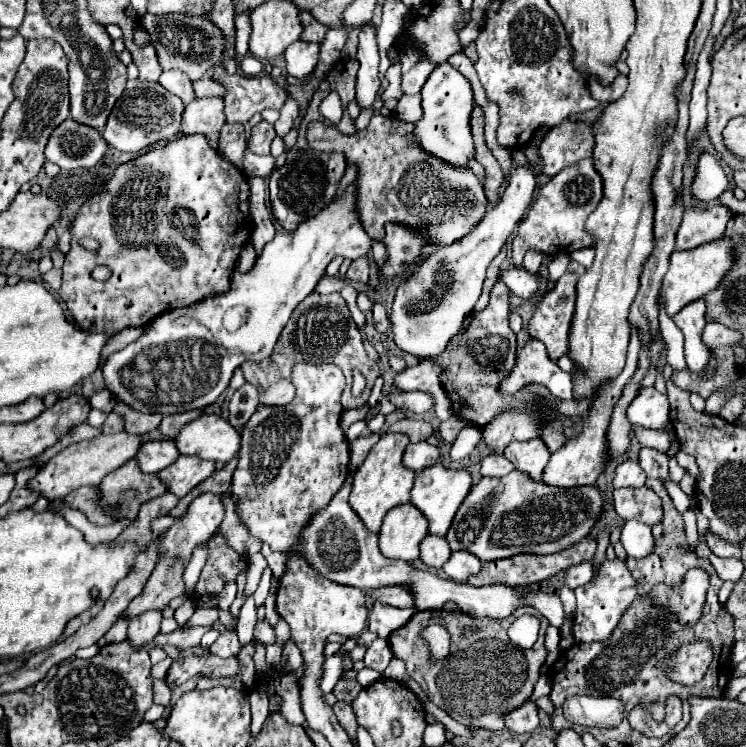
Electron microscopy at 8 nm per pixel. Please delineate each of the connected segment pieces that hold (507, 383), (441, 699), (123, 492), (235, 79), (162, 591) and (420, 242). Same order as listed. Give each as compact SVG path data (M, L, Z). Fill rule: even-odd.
M530 340L516 358L512 372L500 382L502 394L516 394L524 384L538 382L544 384L556 398L572 400L574 378L558 368L546 356L546 348L538 340Z
M522 608L514 612L508 620L476 620L464 612L446 612L446 610L426 610L416 612L406 626L392 632L390 648L394 656L404 660L408 674L412 678L424 682L424 690L428 698L450 714L456 722L466 728L486 728L486 730L502 730L504 716L516 708L520 708L532 694L534 684L538 682L540 668L548 656L544 646L544 632L548 620L534 608ZM522 614L533 614L540 621L538 640L530 650L524 650L508 640L506 630L510 624ZM430 624L440 624L450 632L452 646L450 654L444 660L434 662L430 658L428 642L420 636L422 628ZM472 630L472 634L466 634Z
M130 460L128 464L120 466L116 472L108 474L102 484L98 486L100 488L100 494L102 494L102 504L110 506L106 508L110 514L114 514L116 520L124 520L124 518L136 518L138 514L138 508L148 502L152 496L160 496L160 492L166 492L166 486L164 482L156 476L156 474L144 474L138 466L136 460Z
M216 66L212 78L222 82L226 88L224 96L224 114L226 122L246 124L252 114L262 112L266 108L280 110L286 102L286 90L278 86L272 78L258 76L242 76L242 74L226 74L224 68Z
M168 560L158 562L142 594L128 604L128 608L120 614L120 620L132 620L148 610L164 610L172 598L186 592L182 572L184 568L180 568L180 564L168 564Z
M388 224L384 244L388 248L388 262L382 268L382 274L388 278L398 274L402 270L402 264L418 260L428 246L422 236L416 236L414 232L408 232L408 228L400 228L398 224Z

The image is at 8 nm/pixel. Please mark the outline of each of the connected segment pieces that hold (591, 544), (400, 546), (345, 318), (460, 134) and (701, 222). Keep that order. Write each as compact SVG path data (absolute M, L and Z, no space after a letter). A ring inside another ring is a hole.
M588 538L582 540L580 544L576 544L576 548L570 548L568 552L562 552L560 556L536 556L536 554L520 554L520 556L512 556L512 558L504 558L504 560L494 560L494 562L486 562L484 564L484 572L480 572L480 576L472 576L472 580L468 580L472 586L486 586L486 584L536 584L536 582L544 582L560 572L564 572L566 568L570 568L572 564L580 564L584 560L592 560L594 552L596 552L596 538Z
M406 502L392 508L380 528L380 550L388 558L398 558L404 562L418 560L420 542L428 536L426 516Z
M312 292L308 298L304 298L292 312L288 324L284 326L276 348L270 356L270 360L262 360L260 364L248 362L244 364L242 372L246 382L254 384L260 392L262 404L268 406L284 406L294 398L294 384L292 384L292 368L294 364L336 364L344 376L346 376L346 390L342 394L342 404L346 408L362 408L370 396L370 390L380 376L380 368L374 360L370 360L362 346L362 334L356 328L356 322L348 310L346 300L340 296L340 292L334 294L320 294ZM352 370L360 370L368 378L368 388L360 398L352 398Z
M448 62L438 64L422 86L422 110L424 116L416 122L416 138L426 152L440 156L456 166L466 166L470 158L474 158L474 144L470 134L470 112L474 108L472 88L468 80L452 68Z
M690 206L684 216L682 224L676 234L676 250L690 250L698 242L704 244L706 240L716 240L726 230L726 222L730 220L730 210L726 206L720 208L698 208Z

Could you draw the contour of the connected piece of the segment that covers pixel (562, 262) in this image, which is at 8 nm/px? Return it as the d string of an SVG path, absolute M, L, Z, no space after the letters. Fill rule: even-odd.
M556 256L550 264L548 264L548 272L550 272L550 280L558 280L566 268L568 268L568 262L570 262L570 256Z

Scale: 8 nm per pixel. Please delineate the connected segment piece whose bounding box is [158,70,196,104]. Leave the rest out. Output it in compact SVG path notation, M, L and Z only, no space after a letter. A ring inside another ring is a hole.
M176 70L162 72L162 76L160 76L158 82L160 82L168 92L176 94L184 104L190 104L190 102L196 100L192 80L188 80L188 76L184 76L184 72L176 72Z

